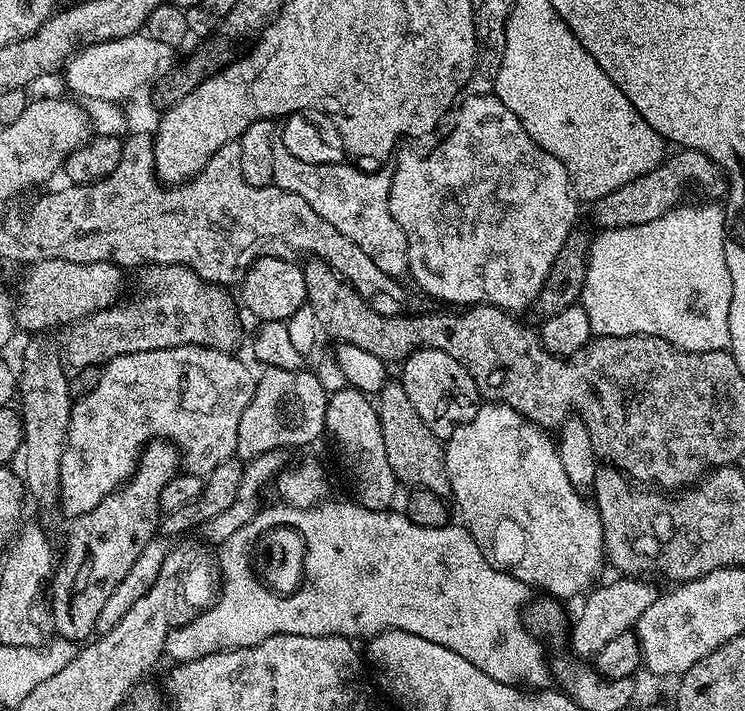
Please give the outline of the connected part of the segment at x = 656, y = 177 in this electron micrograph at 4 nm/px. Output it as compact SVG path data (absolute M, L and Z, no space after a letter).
M680 148L677 156L669 155L650 174L642 174L626 186L618 186L610 190L602 198L591 201L592 220L597 229L625 228L626 226L642 226L642 222L654 222L654 218L662 218L672 208L681 203L687 188L697 188L705 192L708 198L720 198L728 191L728 178L706 154L693 148Z

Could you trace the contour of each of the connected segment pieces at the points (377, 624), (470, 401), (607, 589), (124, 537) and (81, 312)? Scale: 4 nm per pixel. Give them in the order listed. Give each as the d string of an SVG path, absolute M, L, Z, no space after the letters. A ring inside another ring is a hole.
M351 499L349 501L331 500L321 502L315 508L298 509L291 506L279 506L280 508L261 507L250 523L242 526L242 530L234 530L234 534L230 534L230 542L227 542L230 548L228 550L218 550L222 583L219 595L214 603L214 614L206 614L203 610L200 610L193 615L190 622L178 626L166 638L164 656L167 659L172 659L172 662L196 660L199 656L205 656L211 652L223 652L226 648L254 646L266 638L276 636L279 632L282 634L302 634L303 636L331 636L335 634L349 638L357 638L356 636L371 638L377 636L379 632L385 632L393 628L394 630L406 630L410 634L418 634L418 638L426 638L430 642L438 642L438 646L446 646L446 650L454 650L454 654L462 654L462 658L466 658L466 662L472 663L473 666L478 666L478 670L482 670L482 674L490 674L490 678L494 678L503 684L527 686L532 690L544 690L549 687L548 668L544 665L544 652L540 649L541 641L528 631L522 619L522 609L526 604L526 599L524 600L525 585L513 578L509 572L503 572L495 568L484 557L478 542L474 542L474 538L468 533L467 528L463 526L455 528L455 523L452 522L445 524L442 528L418 526L403 511L387 510L379 512L378 510L363 508ZM272 524L296 524L296 528L300 528L300 532L304 532L304 540L308 540L308 564L304 564L303 570L304 576L308 576L308 580L304 580L304 588L300 588L300 592L296 592L296 596L288 596L288 600L280 600L280 596L272 596L272 592L264 592L264 588L260 588L260 580L256 580L256 576L252 576L252 568L248 568L248 552L252 552L252 540L256 540L256 536L260 536L260 528L272 528ZM234 552L238 552L240 556L238 558L230 558Z
M417 348L402 362L404 368L398 376L399 383L404 385L406 395L414 410L418 410L418 418L430 426L430 430L441 438L447 438L458 430L480 409L482 397L478 386L474 386L474 378L450 354L442 354L442 350L433 348Z
M616 578L609 584L593 587L591 591L583 597L584 605L580 608L580 613L576 616L576 625L571 625L572 648L577 657L592 658L597 652L606 646L622 632L635 629L638 618L642 618L642 610L650 606L658 595L658 588L652 584L647 584L644 578Z
M159 438L150 440L140 454L140 462L136 465L132 477L115 492L102 498L102 502L98 502L98 506L94 506L94 510L86 510L86 514L75 517L69 523L72 525L68 528L68 541L64 544L64 557L62 555L59 557L50 581L52 627L63 639L84 642L93 635L98 614L102 611L106 598L109 598L115 586L130 570L130 566L137 561L138 554L145 549L146 544L157 535L162 519L159 504L162 488L181 471L181 468L182 453L175 444Z
M39 260L37 264L27 265L23 269L24 277L20 280L20 289L14 292L14 303L15 303L15 327L26 332L25 334L38 334L43 330L48 330L44 328L52 328L55 324L64 324L63 326L71 326L76 323L76 321L86 318L87 316L92 316L98 310L103 308L111 308L113 304L117 303L121 299L122 293L120 291L124 288L124 276L126 276L125 269L121 268L120 265L112 263L112 261L107 260L106 262L90 262L89 264L79 264L78 262L62 262L61 260Z

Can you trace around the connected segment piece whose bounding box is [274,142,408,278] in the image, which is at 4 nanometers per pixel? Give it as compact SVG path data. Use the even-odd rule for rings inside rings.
M277 142L274 146L274 184L306 198L334 230L342 230L350 242L358 242L359 248L383 273L403 277L408 272L408 239L402 234L402 226L394 222L394 214L390 214L388 199L392 172L384 166L377 167L380 168L377 172L363 172L360 168L351 168L350 164L302 162L302 158L294 158L286 146Z

